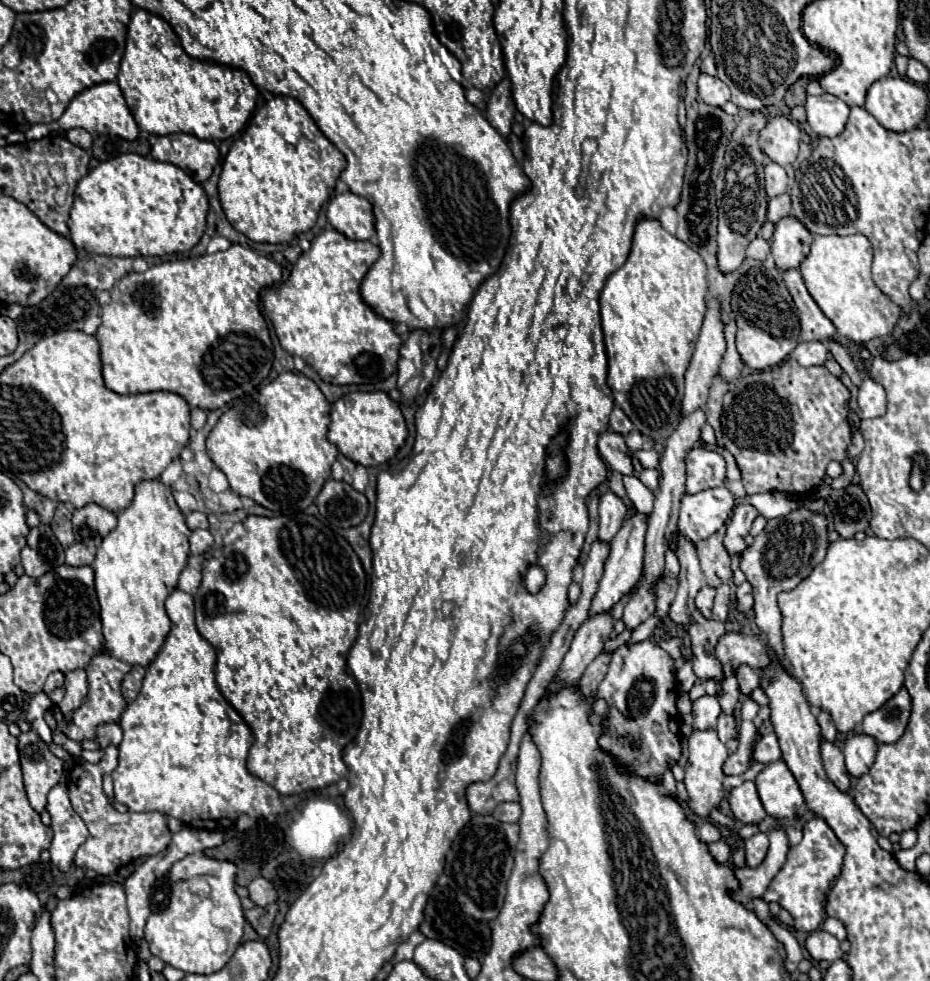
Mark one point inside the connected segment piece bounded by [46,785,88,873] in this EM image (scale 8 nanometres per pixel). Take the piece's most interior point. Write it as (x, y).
(70, 831)

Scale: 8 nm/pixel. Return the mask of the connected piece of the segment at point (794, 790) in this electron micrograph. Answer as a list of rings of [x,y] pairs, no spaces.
[[[774,761],[774,763],[768,763],[766,769],[762,769],[756,777],[756,787],[758,787],[758,793],[760,793],[760,801],[766,809],[768,815],[776,817],[776,819],[794,819],[796,811],[804,805],[804,797],[802,797],[802,791],[794,779],[794,775],[790,773],[790,769],[786,767],[784,761]]]

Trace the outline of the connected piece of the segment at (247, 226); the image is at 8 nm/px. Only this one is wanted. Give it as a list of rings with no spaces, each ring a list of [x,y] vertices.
[[[278,95],[264,103],[264,107],[252,117],[246,131],[232,143],[228,155],[224,157],[218,179],[220,205],[230,225],[238,233],[244,233],[250,241],[286,243],[314,227],[318,211],[334,193],[334,185],[344,167],[344,155],[324,137],[308,111],[296,99]]]

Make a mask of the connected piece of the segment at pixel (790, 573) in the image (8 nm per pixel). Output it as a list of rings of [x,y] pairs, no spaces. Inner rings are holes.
[[[798,507],[790,511],[786,517],[768,519],[764,531],[754,539],[754,543],[744,551],[740,569],[744,571],[748,583],[752,585],[754,595],[754,613],[756,613],[756,625],[762,629],[764,639],[770,647],[770,651],[784,661],[784,645],[782,645],[782,617],[776,605],[776,597],[782,591],[794,589],[804,577],[812,573],[812,569],[822,563],[828,549],[828,521],[822,511],[810,511],[804,507]]]

